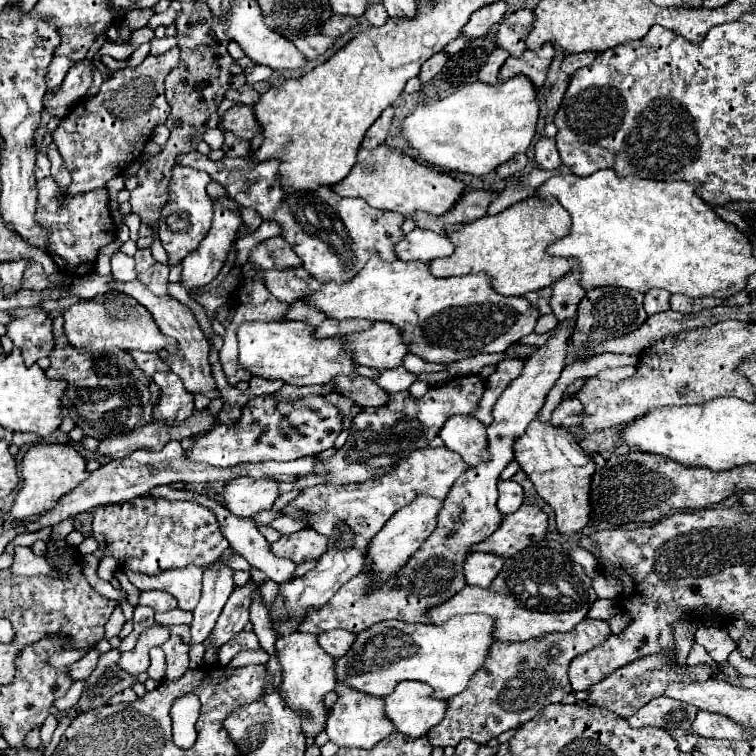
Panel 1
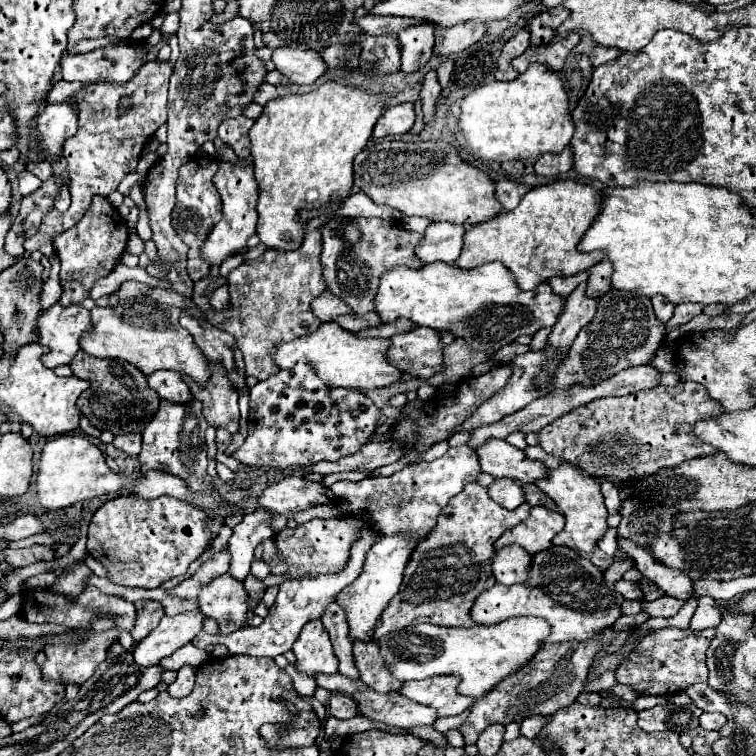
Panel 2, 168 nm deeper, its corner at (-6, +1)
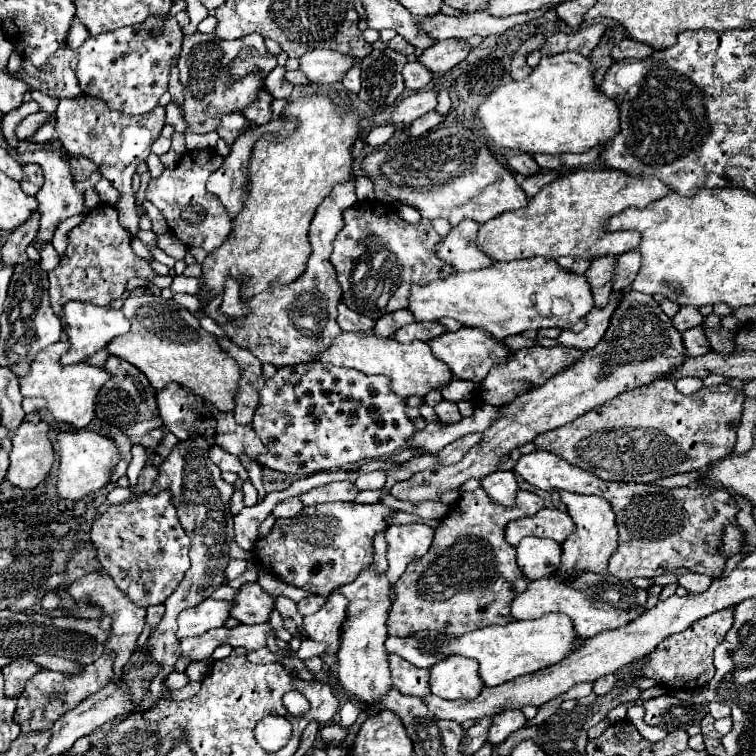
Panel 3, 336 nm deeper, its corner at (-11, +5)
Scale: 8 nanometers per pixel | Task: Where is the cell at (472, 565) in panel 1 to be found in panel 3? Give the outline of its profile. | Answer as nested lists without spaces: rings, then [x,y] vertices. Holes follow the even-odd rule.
[[[525,537],[517,547],[517,567],[529,581],[551,575],[561,563],[561,547],[551,539]]]

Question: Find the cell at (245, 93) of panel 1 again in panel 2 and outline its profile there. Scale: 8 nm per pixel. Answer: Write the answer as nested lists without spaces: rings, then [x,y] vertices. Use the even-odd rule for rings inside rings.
[[[262,83],[262,87],[258,87],[256,95],[254,95],[254,103],[258,105],[266,105],[270,99],[276,99],[278,97],[278,91],[274,85],[270,83]]]

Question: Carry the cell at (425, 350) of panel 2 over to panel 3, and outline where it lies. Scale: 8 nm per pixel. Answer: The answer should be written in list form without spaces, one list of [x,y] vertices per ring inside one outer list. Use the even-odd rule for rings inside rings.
[[[461,327],[459,331],[455,333],[443,333],[435,339],[429,339],[427,345],[431,347],[431,353],[441,359],[443,363],[449,365],[451,373],[455,379],[467,379],[467,381],[473,381],[473,383],[481,383],[487,375],[487,371],[499,363],[499,361],[505,361],[509,357],[509,349],[503,345],[503,343],[497,343],[491,335],[487,335],[485,331],[481,329],[473,329],[473,327]]]

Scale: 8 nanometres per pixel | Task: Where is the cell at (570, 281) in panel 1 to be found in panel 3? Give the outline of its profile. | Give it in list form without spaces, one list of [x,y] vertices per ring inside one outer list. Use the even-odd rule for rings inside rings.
[[[627,251],[619,255],[615,263],[615,271],[613,271],[613,289],[625,291],[633,283],[639,267],[641,267],[639,251]]]

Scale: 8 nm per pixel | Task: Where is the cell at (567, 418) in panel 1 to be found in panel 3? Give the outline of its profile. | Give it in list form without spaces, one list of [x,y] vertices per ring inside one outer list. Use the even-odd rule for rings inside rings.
[[[657,379],[653,383],[649,383],[647,387],[635,387],[635,391],[625,391],[623,395],[617,395],[615,399],[611,399],[611,403],[605,403],[605,405],[599,405],[591,411],[587,411],[585,415],[581,415],[579,419],[563,425],[563,427],[557,427],[555,431],[545,431],[543,435],[537,435],[533,439],[533,443],[537,445],[537,449],[543,449],[543,451],[549,451],[549,453],[555,453],[559,457],[563,457],[565,461],[569,461],[571,465],[575,467],[581,467],[593,475],[597,475],[599,479],[605,479],[605,481],[627,481],[627,483],[651,483],[655,479],[661,479],[661,477],[671,477],[671,475],[677,475],[677,473],[687,473],[687,471],[703,471],[707,465],[711,465],[713,461],[719,461],[727,455],[731,455],[733,447],[735,447],[737,439],[737,430],[740,425],[743,403],[745,396],[743,391],[727,387],[727,384],[713,385],[713,387],[701,387],[699,391],[695,391],[693,395],[683,395],[675,389],[675,383],[669,381],[669,379]]]

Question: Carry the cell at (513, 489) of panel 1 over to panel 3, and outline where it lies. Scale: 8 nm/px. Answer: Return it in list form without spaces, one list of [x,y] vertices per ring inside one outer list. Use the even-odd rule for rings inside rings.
[[[495,471],[483,477],[481,487],[495,503],[505,507],[515,507],[515,495],[519,491],[519,485],[513,471]]]

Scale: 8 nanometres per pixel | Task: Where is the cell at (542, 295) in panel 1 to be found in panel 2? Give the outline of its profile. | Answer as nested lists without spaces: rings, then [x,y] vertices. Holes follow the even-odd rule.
[[[580,271],[580,273],[576,273],[576,275],[570,275],[570,277],[566,277],[566,275],[562,275],[562,277],[552,277],[548,283],[550,283],[550,287],[558,293],[558,295],[562,295],[562,297],[568,297],[582,281],[586,281],[588,279],[588,271]]]

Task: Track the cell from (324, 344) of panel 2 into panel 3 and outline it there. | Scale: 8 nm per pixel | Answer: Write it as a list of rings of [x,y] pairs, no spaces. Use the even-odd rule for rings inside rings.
[[[343,331],[341,335],[333,339],[331,347],[327,347],[317,359],[323,363],[335,363],[341,367],[353,367],[365,375],[387,375],[391,379],[391,391],[395,391],[395,395],[403,399],[411,395],[425,397],[427,391],[431,391],[433,387],[441,387],[453,379],[449,367],[443,361],[433,357],[425,341],[399,343],[379,335],[355,335],[355,333]]]

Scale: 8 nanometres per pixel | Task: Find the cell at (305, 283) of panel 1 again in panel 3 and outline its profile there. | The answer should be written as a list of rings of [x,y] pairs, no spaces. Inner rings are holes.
[[[339,303],[337,307],[337,323],[343,331],[359,331],[359,333],[373,333],[373,319],[367,319],[363,315],[359,315],[357,311],[351,311],[349,307],[345,307],[343,303]]]

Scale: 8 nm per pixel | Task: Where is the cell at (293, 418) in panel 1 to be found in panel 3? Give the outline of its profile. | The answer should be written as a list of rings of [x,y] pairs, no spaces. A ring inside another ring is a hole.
[[[319,361],[279,367],[277,373],[265,381],[259,407],[253,415],[253,427],[267,447],[267,453],[259,455],[259,465],[299,477],[307,477],[317,471],[343,469],[345,465],[357,461],[371,461],[393,451],[401,451],[415,433],[413,423],[405,415],[403,399],[389,389],[387,377],[363,375],[355,369],[335,367]]]

